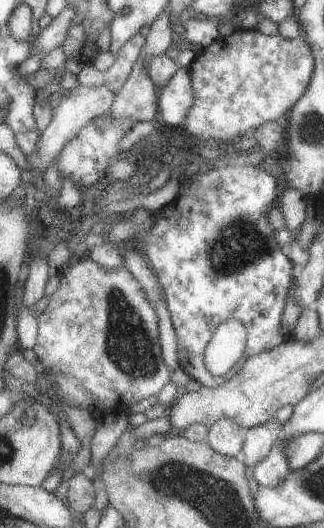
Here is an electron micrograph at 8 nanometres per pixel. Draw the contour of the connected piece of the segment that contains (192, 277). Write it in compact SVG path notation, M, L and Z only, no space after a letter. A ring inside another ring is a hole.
M251 160L249 166L229 166L223 170L199 172L179 182L179 192L167 206L153 212L147 210L151 220L149 228L143 230L143 236L135 234L129 240L133 252L139 252L143 256L147 268L153 272L165 294L165 306L177 338L179 370L185 372L191 380L197 380L201 388L219 388L243 368L243 362L247 358L279 346L285 338L281 332L281 314L297 268L291 264L287 252L279 248L275 240L275 230L267 222L267 214L279 204L279 198L277 202L275 198L277 182L273 180L269 166L265 166L261 160ZM215 184L219 188L211 190L211 186ZM225 318L237 318L245 324L247 342L243 356L235 362L235 366L231 366L225 376L213 378L201 364L201 352L211 338L215 324Z

